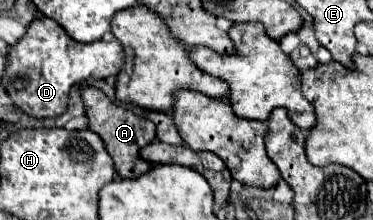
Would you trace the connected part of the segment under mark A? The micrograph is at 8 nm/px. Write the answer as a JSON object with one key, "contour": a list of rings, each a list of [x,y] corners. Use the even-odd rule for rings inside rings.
{"contour":[[[83,88],[81,90],[81,100],[85,106],[85,116],[87,116],[87,126],[101,136],[105,150],[115,162],[115,170],[121,178],[137,178],[151,170],[151,164],[145,162],[139,156],[139,150],[155,140],[155,124],[147,118],[137,116],[135,112],[129,112],[115,102],[111,102],[99,88]]]}

